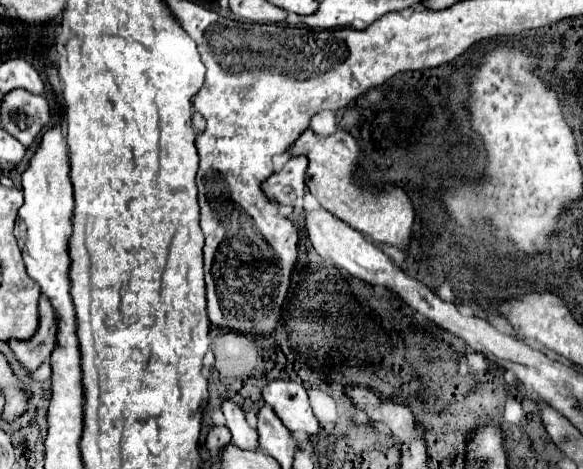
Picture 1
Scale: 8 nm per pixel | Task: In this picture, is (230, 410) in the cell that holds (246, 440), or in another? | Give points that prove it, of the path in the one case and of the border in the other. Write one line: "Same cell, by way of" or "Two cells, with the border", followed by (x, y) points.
Same cell, by way of (232, 423)

